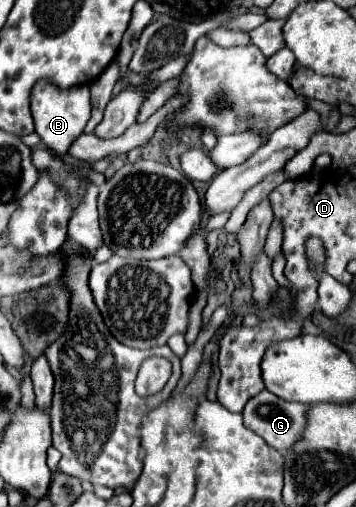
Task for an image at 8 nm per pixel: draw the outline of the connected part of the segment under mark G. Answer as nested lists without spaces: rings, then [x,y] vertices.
[[[262,391],[256,397],[252,397],[244,407],[244,425],[252,431],[256,431],[270,447],[274,447],[280,453],[286,453],[288,447],[298,443],[302,439],[304,427],[306,427],[306,411],[308,407],[302,403],[288,403],[270,391]]]

